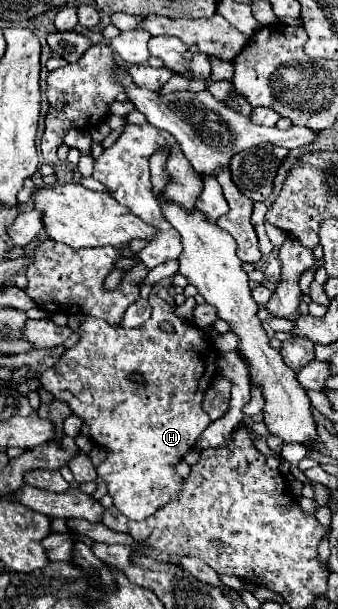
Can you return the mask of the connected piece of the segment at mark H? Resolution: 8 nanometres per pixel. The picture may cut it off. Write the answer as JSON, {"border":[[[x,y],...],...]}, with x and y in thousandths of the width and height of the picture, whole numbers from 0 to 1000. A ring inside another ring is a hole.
{"border":[[[444,484],[444,501],[450,521],[402,540],[331,537],[308,524],[284,521],[237,524],[231,567],[195,573],[178,593],[118,616],[118,639],[136,639],[172,658],[201,662],[213,678],[266,701],[272,721],[325,741],[320,754],[284,767],[284,777],[314,793],[320,813],[337,819],[337,833],[391,856],[444,849],[473,836],[473,829],[491,829],[533,806],[538,783],[521,780],[515,767],[621,698],[621,685],[598,672],[598,652],[633,619],[645,586],[645,573],[615,560],[609,547],[562,530],[538,530],[515,517],[515,507],[503,507],[467,484]],[[479,527],[509,530],[515,544],[479,544]],[[379,612],[414,612],[438,632],[426,632],[426,639],[402,639],[402,632],[379,626]]]}

